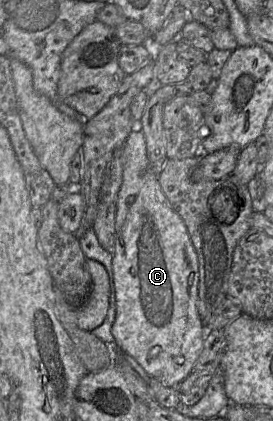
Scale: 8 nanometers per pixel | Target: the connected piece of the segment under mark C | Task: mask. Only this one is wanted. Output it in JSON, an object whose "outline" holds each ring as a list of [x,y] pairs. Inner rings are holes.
{"outline":[[[139,119],[125,140],[123,180],[115,216],[115,249],[112,269],[116,291],[116,319],[112,334],[116,347],[132,356],[152,378],[165,387],[178,387],[193,371],[203,349],[207,329],[198,313],[199,262],[187,227],[171,207],[156,175],[150,168],[146,140]]]}

